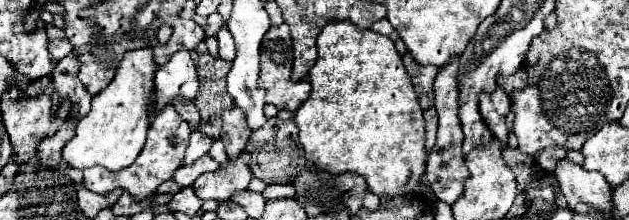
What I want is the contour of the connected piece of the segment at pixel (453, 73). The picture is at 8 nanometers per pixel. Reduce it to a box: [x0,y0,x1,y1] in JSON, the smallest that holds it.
[426,58,468,204]

